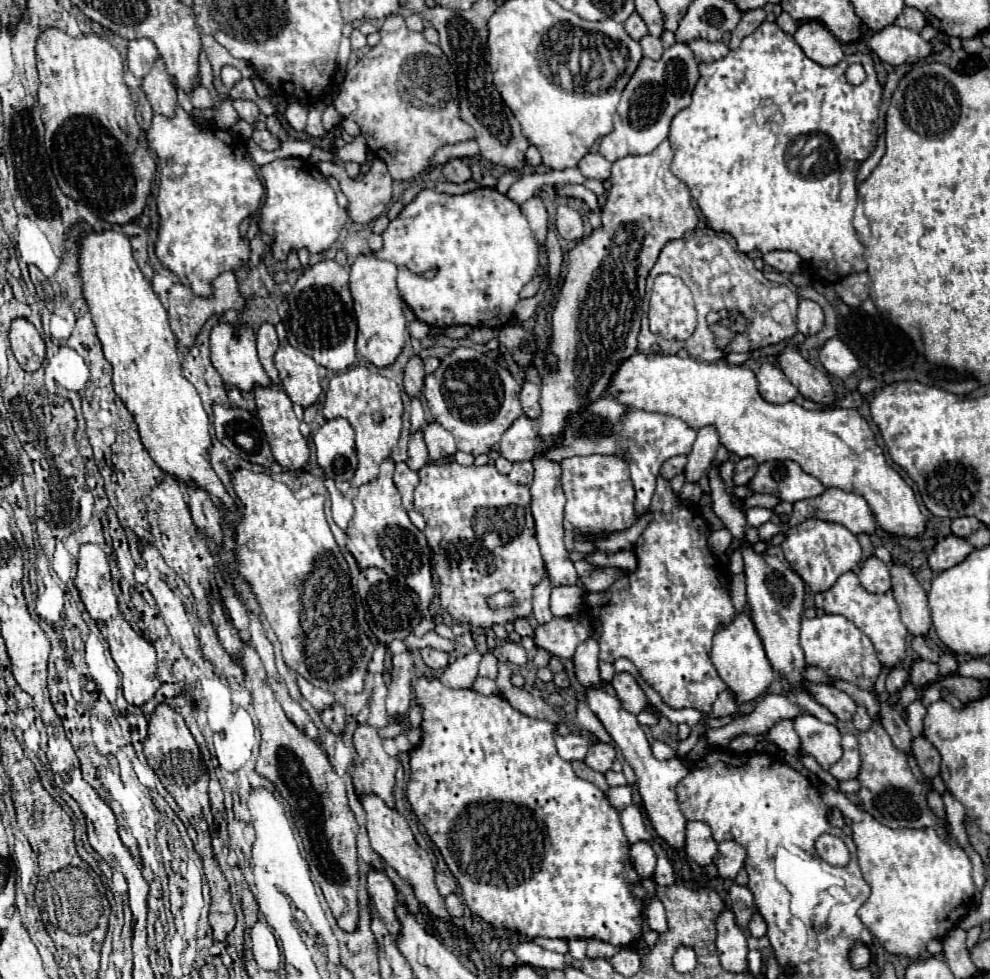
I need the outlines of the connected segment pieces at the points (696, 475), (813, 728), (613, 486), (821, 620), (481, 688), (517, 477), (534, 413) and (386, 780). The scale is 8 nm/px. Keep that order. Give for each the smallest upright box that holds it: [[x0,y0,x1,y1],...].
[[686,426,720,482],[794,714,842,770],[560,454,638,532],[800,614,882,690],[472,676,498,694],[508,462,534,484],[520,382,540,418],[352,724,398,808]]

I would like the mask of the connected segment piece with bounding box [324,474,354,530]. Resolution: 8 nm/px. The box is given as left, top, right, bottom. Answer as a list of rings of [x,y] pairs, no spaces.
[[[324,474],[324,484],[326,484],[328,494],[330,494],[330,500],[332,500],[332,516],[334,516],[334,522],[336,522],[342,530],[346,530],[346,526],[348,526],[352,514],[354,514],[354,506],[352,506],[352,502],[350,502],[348,498],[344,498],[344,496],[336,490],[334,480],[332,480],[328,474]]]

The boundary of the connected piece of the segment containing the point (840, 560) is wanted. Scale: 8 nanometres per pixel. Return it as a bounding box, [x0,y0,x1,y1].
[782,518,862,592]

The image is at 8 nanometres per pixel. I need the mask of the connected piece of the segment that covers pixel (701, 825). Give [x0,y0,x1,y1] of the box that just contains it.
[686,822,718,866]

